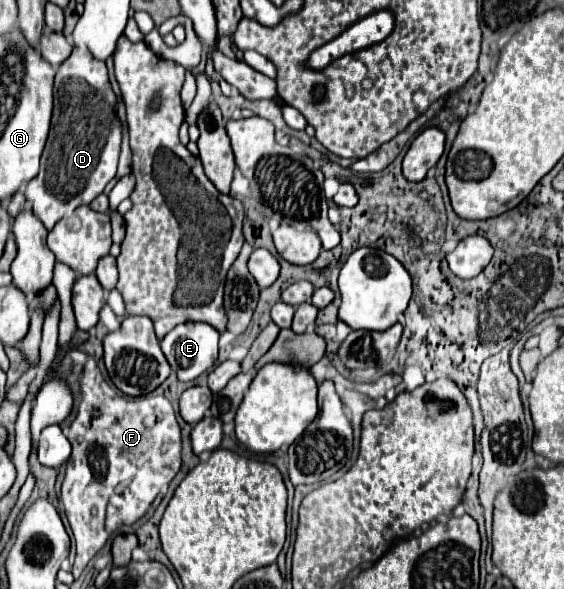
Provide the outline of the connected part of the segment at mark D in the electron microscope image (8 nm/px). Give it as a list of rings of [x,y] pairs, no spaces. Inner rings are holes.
[[[74,48],[70,58],[58,68],[54,76],[54,116],[52,116],[50,136],[42,154],[40,172],[26,186],[26,200],[48,230],[62,216],[76,210],[76,206],[90,204],[98,194],[102,194],[106,184],[116,176],[120,138],[122,138],[122,126],[116,114],[116,96],[108,80],[106,62],[96,60],[86,48]]]

